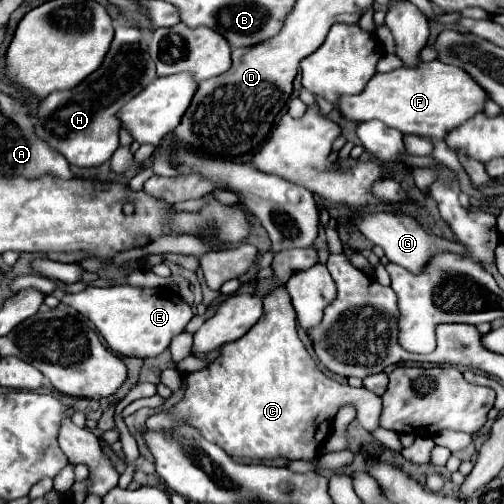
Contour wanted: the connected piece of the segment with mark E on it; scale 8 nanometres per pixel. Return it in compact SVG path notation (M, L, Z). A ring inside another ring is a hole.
M132 285L114 287L88 287L74 295L64 295L60 299L64 305L76 309L88 317L100 335L106 339L108 347L124 357L156 357L168 349L174 335L182 333L192 319L192 309L180 301L178 293L166 287L142 289Z

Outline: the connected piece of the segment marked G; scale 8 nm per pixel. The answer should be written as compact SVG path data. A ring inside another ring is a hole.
M358 213L360 219L356 221L356 227L374 243L374 245L380 245L386 253L386 257L408 269L410 273L420 273L424 271L426 263L430 263L430 259L436 255L436 253L449 252L464 252L464 247L458 245L458 242L446 241L442 237L436 237L432 233L428 233L416 219L408 217L408 215L390 215L390 213Z

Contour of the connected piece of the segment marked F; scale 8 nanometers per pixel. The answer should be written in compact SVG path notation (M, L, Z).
M430 61L414 67L402 65L390 73L376 73L360 95L342 95L334 109L338 109L340 115L352 123L378 119L384 125L402 131L404 135L442 139L448 131L480 113L484 99L484 91L472 83L472 77L466 71L440 61Z

